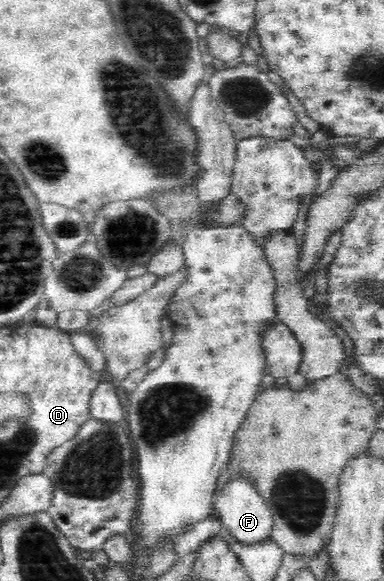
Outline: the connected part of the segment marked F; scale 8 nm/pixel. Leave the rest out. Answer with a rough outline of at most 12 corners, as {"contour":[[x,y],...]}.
{"contour":[[249,481],[214,499],[224,531],[242,545],[271,539],[273,513]]}

